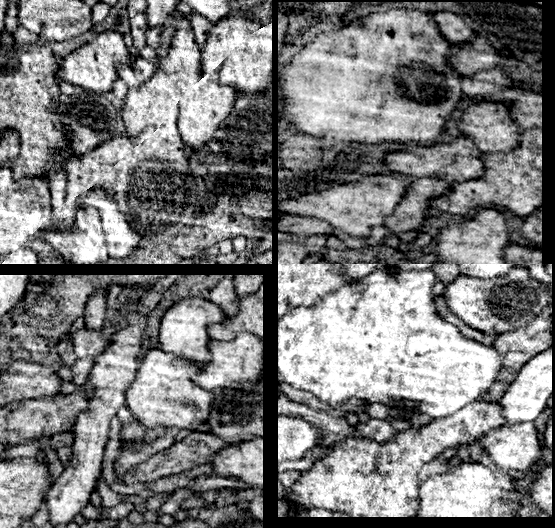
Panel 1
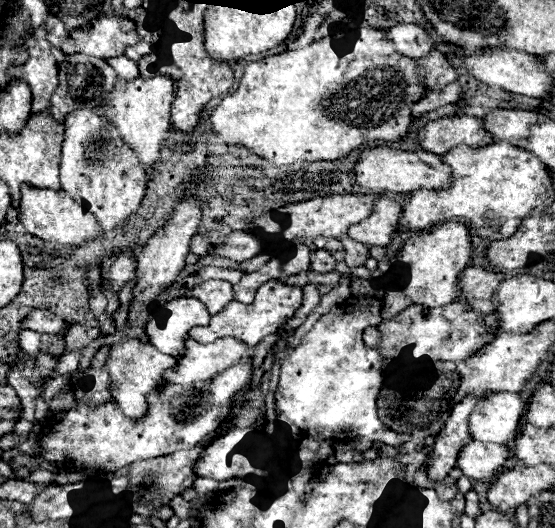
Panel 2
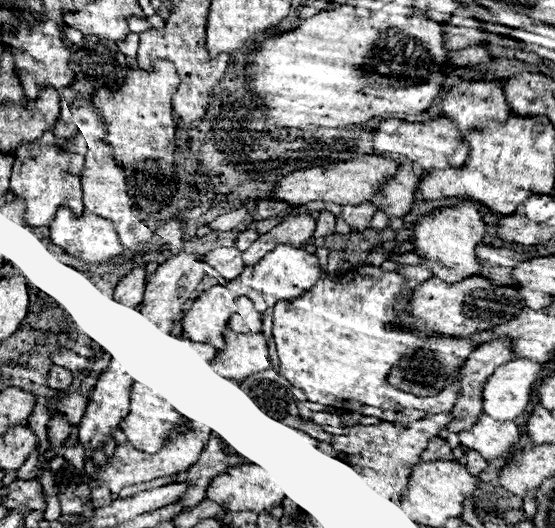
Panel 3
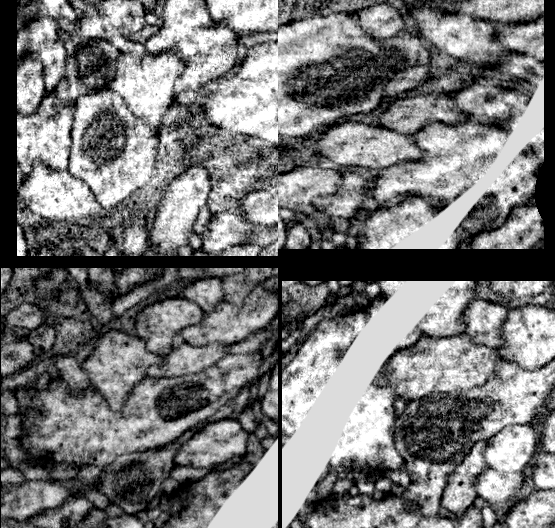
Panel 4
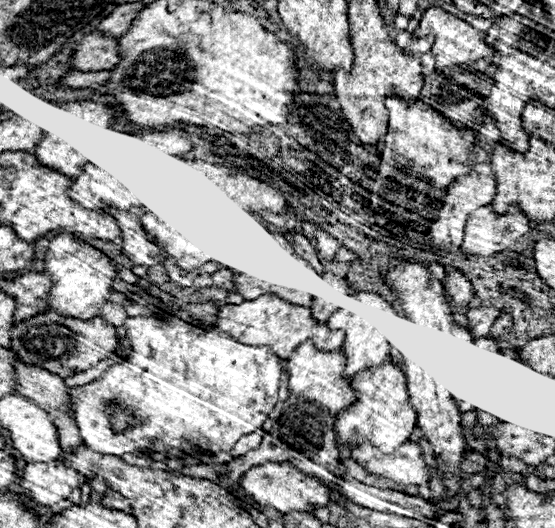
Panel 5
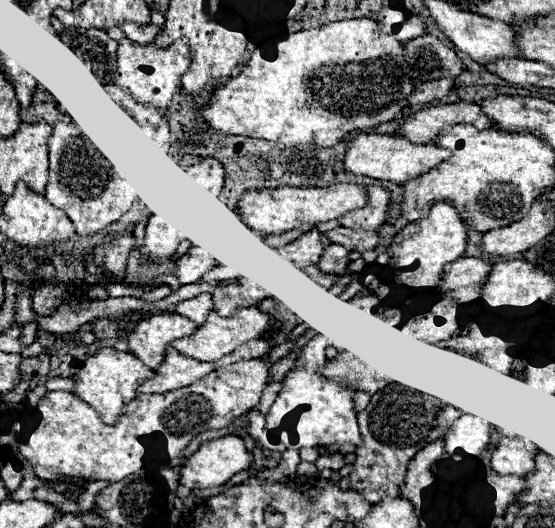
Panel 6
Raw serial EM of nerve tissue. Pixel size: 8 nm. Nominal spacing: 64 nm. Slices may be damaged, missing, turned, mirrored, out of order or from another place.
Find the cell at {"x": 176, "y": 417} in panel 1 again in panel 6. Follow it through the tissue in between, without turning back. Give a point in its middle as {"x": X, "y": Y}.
{"x": 107, "y": 380}

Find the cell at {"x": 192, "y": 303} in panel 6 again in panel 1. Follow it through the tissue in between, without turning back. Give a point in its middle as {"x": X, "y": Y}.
{"x": 223, "y": 294}

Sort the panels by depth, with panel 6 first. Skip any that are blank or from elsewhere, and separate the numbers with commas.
6, 4, 2, 3, 5, 1

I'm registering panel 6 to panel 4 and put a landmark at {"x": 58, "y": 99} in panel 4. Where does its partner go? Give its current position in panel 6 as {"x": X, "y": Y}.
{"x": 35, "y": 126}

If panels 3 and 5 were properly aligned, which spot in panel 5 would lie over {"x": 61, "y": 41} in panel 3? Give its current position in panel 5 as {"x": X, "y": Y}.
{"x": 502, "y": 67}

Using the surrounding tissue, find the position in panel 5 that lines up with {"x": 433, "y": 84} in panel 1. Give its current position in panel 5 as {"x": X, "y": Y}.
{"x": 127, "y": 77}

